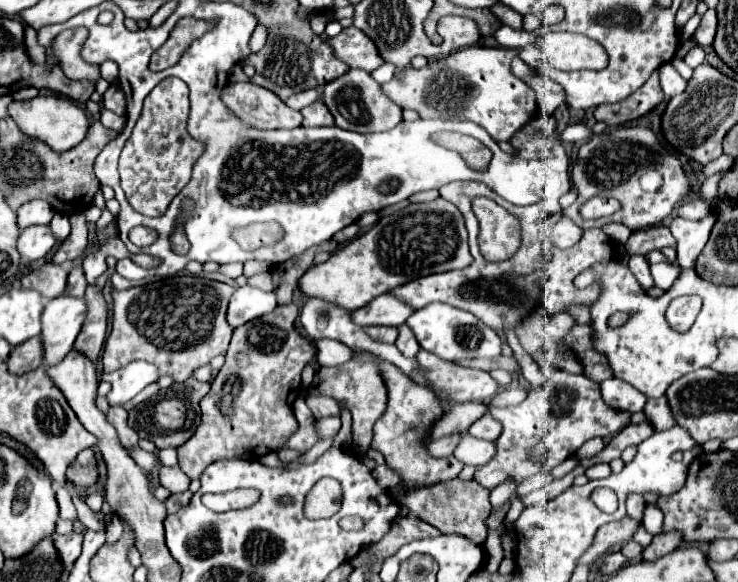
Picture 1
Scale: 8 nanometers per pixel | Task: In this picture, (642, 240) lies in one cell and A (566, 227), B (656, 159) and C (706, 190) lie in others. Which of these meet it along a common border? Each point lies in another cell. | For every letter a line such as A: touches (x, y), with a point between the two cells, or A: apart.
A: apart
B: touches (647, 227)
C: apart

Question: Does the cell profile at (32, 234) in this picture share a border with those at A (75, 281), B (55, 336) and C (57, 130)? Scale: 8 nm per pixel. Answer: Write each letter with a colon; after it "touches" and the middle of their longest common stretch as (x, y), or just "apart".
A: apart
B: apart
C: apart

